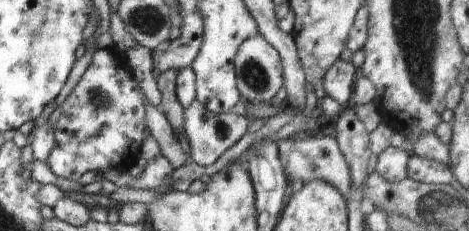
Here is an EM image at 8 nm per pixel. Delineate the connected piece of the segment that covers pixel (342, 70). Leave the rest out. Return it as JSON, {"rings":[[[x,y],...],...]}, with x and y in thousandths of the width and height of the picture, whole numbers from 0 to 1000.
{"rings":[[[723,251],[695,307],[689,377],[697,416],[708,420],[733,468],[751,455],[757,368],[757,299],[748,268]]]}

